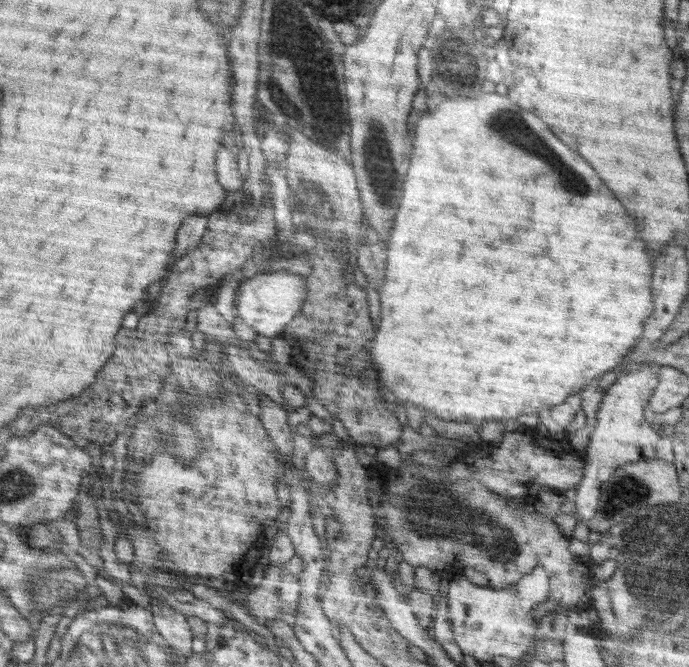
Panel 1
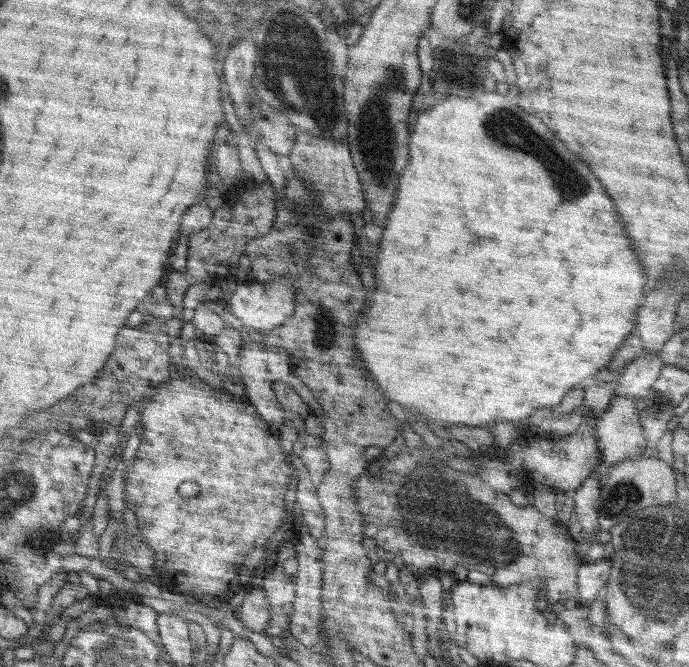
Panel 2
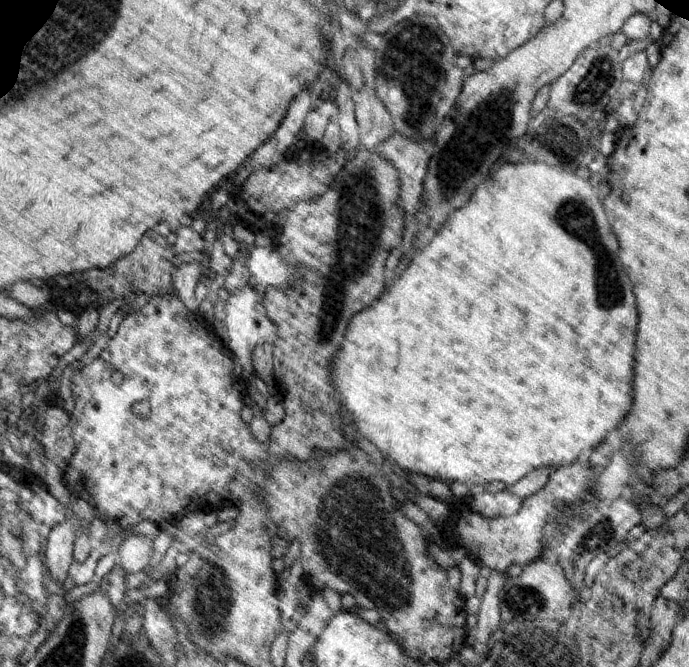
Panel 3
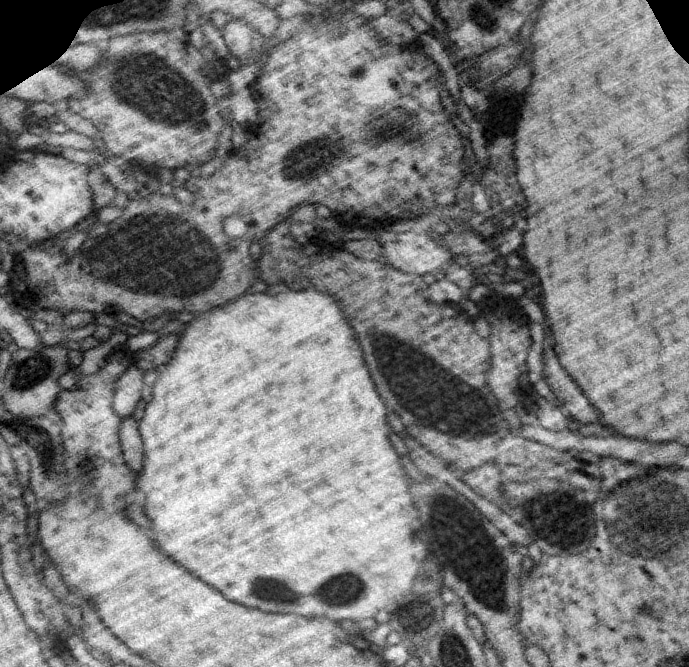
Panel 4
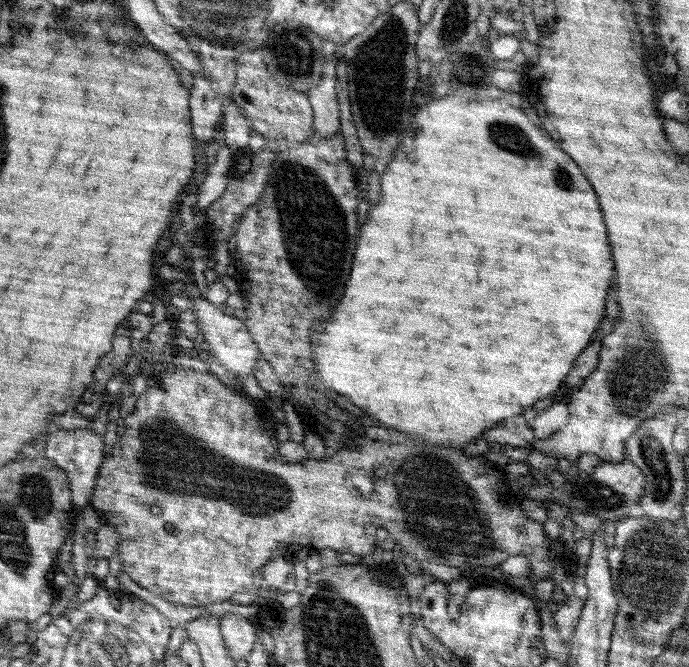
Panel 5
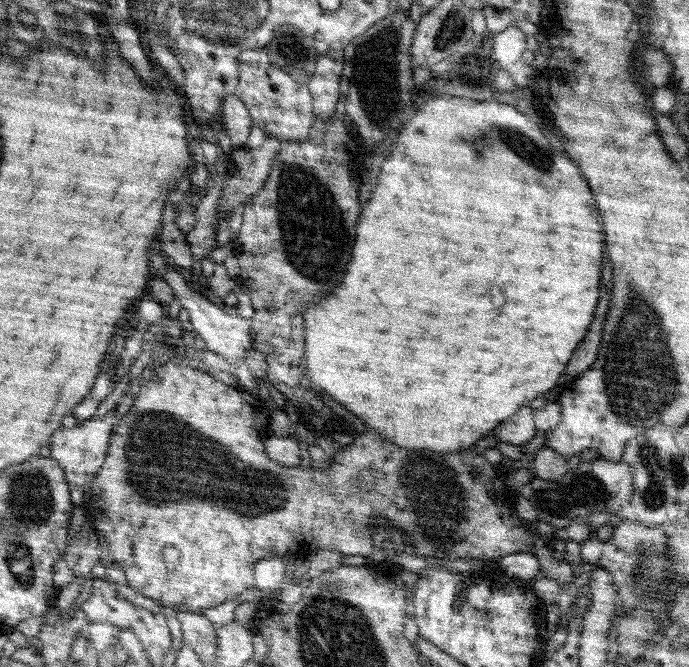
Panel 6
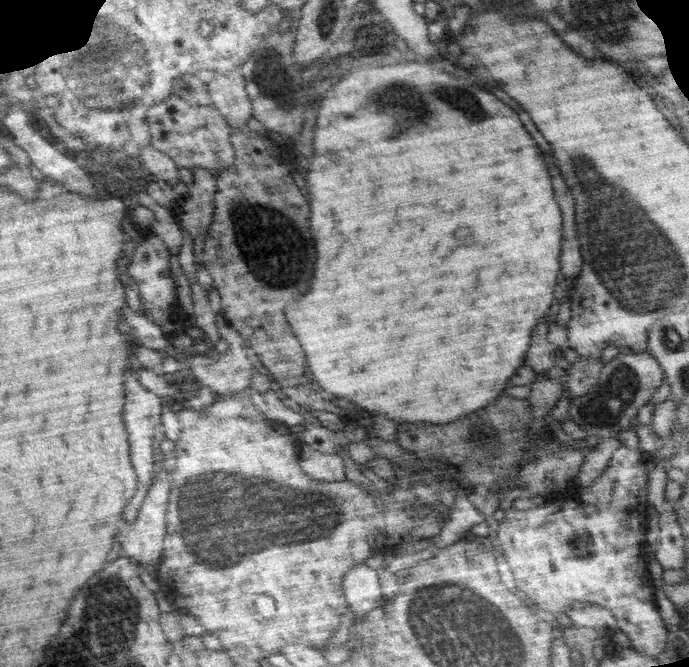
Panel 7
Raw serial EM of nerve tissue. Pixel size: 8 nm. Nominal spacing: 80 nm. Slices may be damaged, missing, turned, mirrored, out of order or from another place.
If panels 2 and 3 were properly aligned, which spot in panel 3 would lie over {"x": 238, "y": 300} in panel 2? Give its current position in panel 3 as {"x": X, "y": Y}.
{"x": 262, "y": 258}

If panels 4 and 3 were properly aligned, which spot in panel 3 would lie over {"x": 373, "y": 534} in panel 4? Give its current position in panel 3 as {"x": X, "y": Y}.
{"x": 511, "y": 218}

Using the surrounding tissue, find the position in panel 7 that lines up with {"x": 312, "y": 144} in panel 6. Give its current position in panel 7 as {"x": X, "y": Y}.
{"x": 244, "y": 170}

